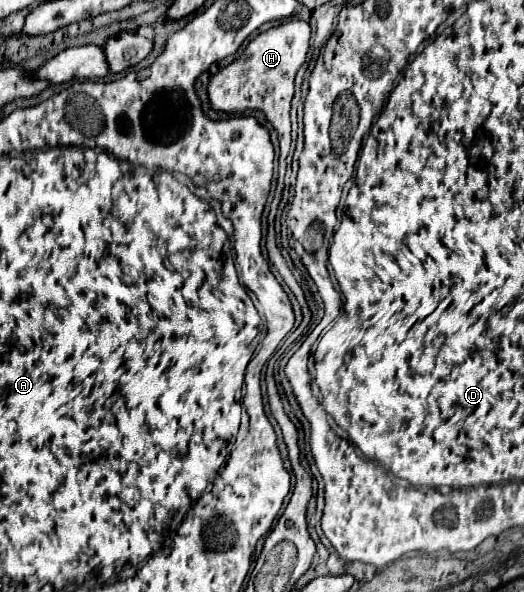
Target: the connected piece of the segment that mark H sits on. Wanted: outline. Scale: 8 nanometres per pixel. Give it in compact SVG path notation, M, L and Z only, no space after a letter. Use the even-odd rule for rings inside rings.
M287 20L281 26L269 28L267 32L255 36L245 52L231 62L227 68L223 68L217 76L211 78L209 82L209 102L215 110L219 112L229 112L229 114L239 114L239 112L247 112L247 110L257 110L263 112L269 126L273 130L277 130L277 136L280 141L280 157L279 157L279 170L277 178L277 186L275 196L270 205L270 212L268 215L268 232L266 238L266 248L268 251L268 261L282 276L284 282L289 287L291 292L297 298L303 319L297 329L292 332L288 337L288 344L293 343L298 339L306 330L310 323L311 312L309 310L303 289L293 276L281 250L276 241L275 221L278 207L281 201L283 190L285 187L284 179L287 170L286 158L289 155L291 147L291 120L289 117L289 108L291 108L291 98L293 98L293 80L297 70L301 68L301 64L305 62L307 56L307 48L309 48L309 38L311 38L311 28L307 22L303 20Z

